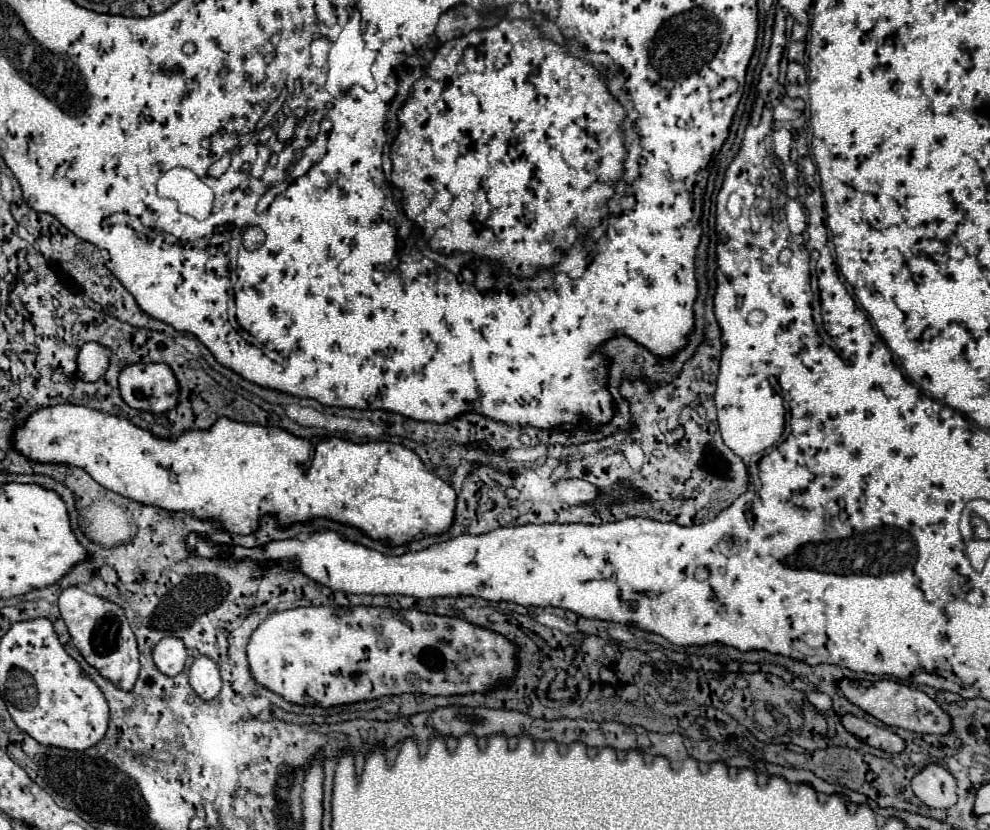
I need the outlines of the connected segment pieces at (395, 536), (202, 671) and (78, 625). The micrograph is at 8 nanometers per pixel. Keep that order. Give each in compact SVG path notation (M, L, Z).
M49 406L33 412L23 428L15 430L15 448L35 462L65 462L87 470L101 486L141 504L159 506L165 510L191 512L201 520L215 518L229 532L249 534L257 530L259 518L275 514L281 526L305 522L311 518L331 518L351 524L375 540L389 544L405 544L427 534L449 530L455 514L457 492L427 470L421 458L391 442L353 444L343 438L309 440L295 436L277 426L259 426L235 422L221 416L209 430L187 430L177 438L157 438L127 418L105 414L87 406Z
M207 656L195 658L189 670L189 682L203 700L213 700L221 690L219 666Z
M69 586L61 592L59 610L69 628L73 644L85 656L85 660L119 688L131 690L139 676L139 650L125 610L119 604L91 594L79 586Z

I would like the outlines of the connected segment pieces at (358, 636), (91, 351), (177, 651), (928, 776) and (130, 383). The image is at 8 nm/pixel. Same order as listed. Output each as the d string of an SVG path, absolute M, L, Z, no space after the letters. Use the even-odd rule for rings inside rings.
M307 606L307 608L291 608L283 612L271 614L251 636L249 646L247 646L247 658L249 658L249 668L253 678L269 688L275 694L281 694L285 700L301 704L301 706L315 706L315 702L323 708L335 706L335 704L351 704L359 700L373 700L381 696L391 696L391 694L433 694L433 696L451 696L451 694L469 694L469 692L487 692L493 686L503 686L503 682L511 682L517 670L517 658L519 646L503 638L501 634L495 634L493 630L483 630L481 626L475 626L467 620L459 620L457 616L435 616L435 614L425 614L415 608L409 610L391 610L383 606ZM459 652L465 652L467 658L463 658Z
M87 342L81 346L79 356L77 356L77 376L85 382L95 382L99 380L109 366L109 356L111 350L107 350L107 346L97 344L97 342Z
M163 638L155 650L153 650L153 660L157 668L167 674L167 676L177 676L187 660L187 648L181 638Z
M929 764L913 776L915 796L931 808L951 808L957 802L955 790L955 778L943 766Z
M131 364L119 376L121 398L137 410L163 414L177 406L179 384L167 364Z

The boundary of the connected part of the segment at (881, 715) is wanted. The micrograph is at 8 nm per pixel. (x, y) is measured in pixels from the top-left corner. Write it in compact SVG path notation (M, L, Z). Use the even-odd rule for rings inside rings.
M841 680L839 688L843 696L865 710L867 714L875 716L887 726L897 726L903 730L919 732L919 734L949 734L951 732L951 716L943 712L943 708L931 700L925 692L915 690L907 684L899 684L893 680L877 680L877 682L857 682L857 680Z

